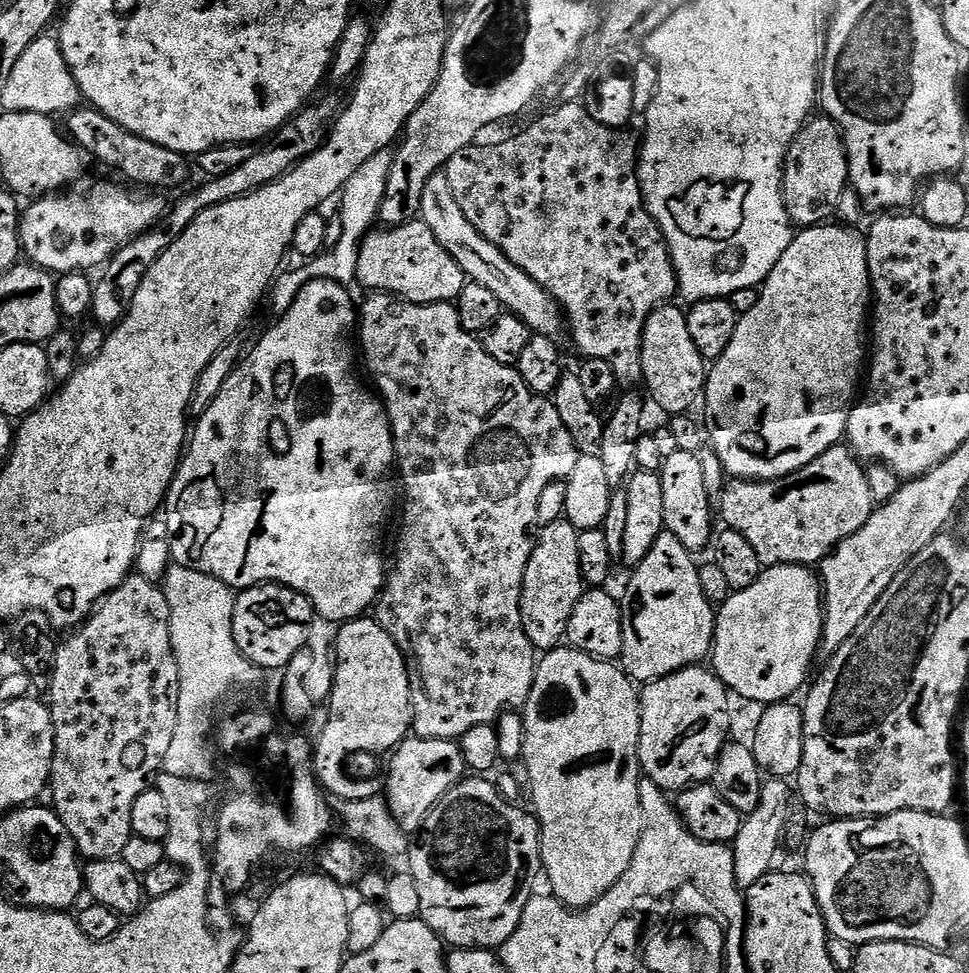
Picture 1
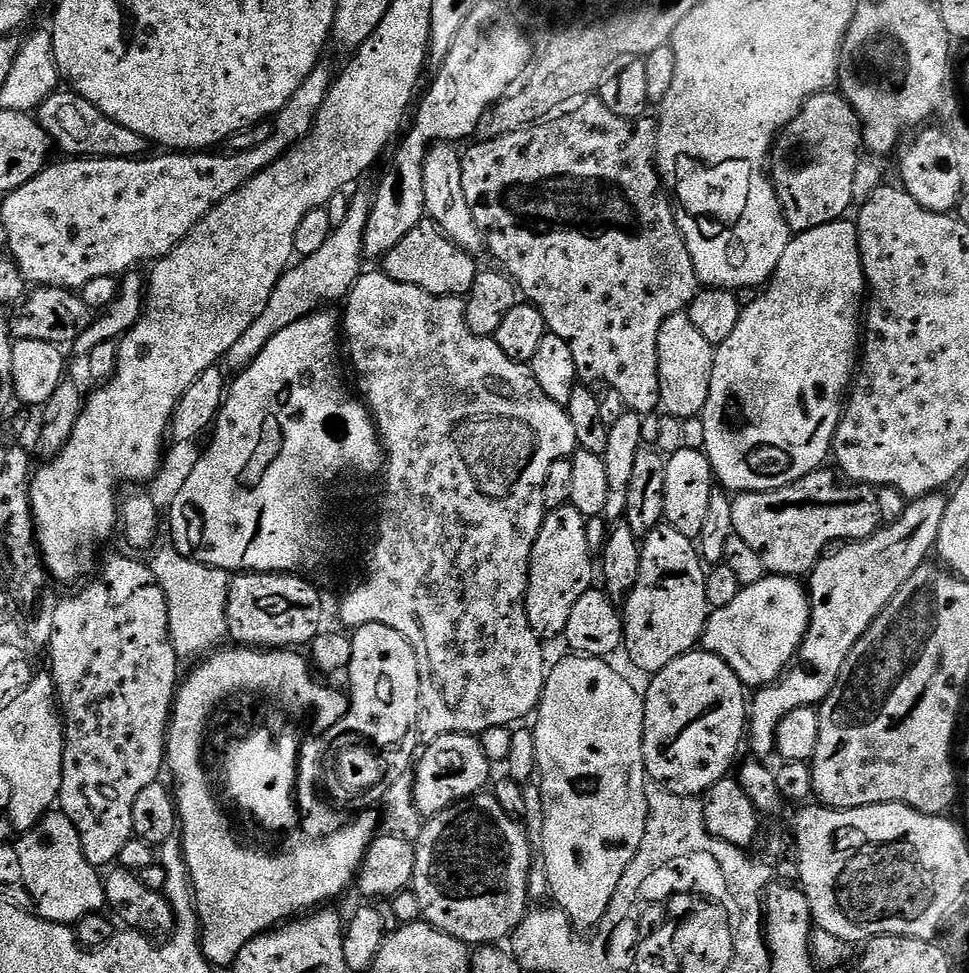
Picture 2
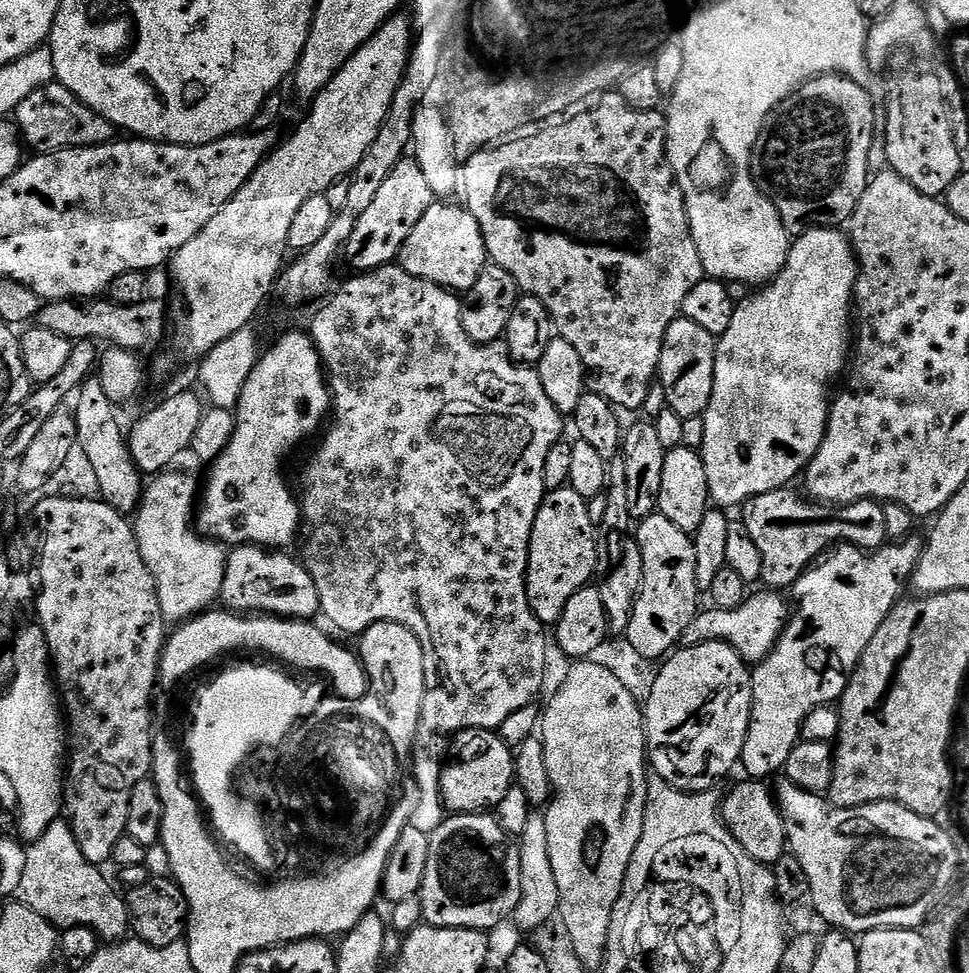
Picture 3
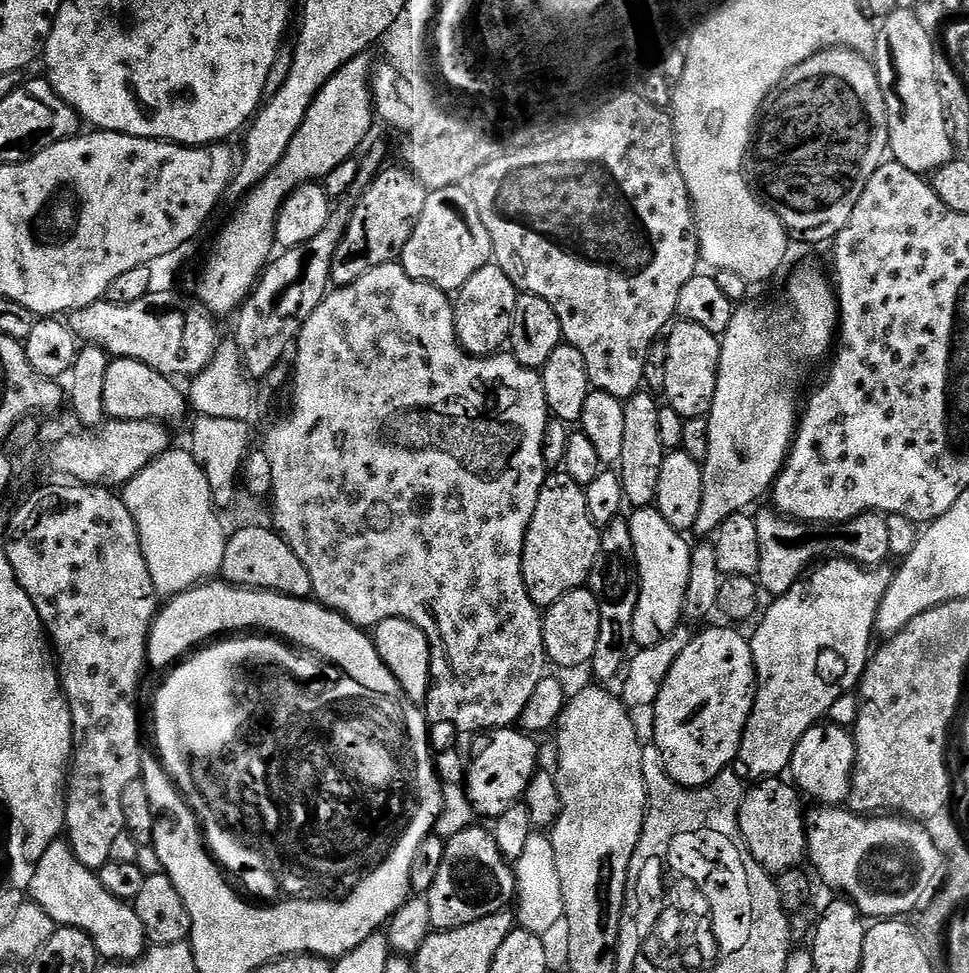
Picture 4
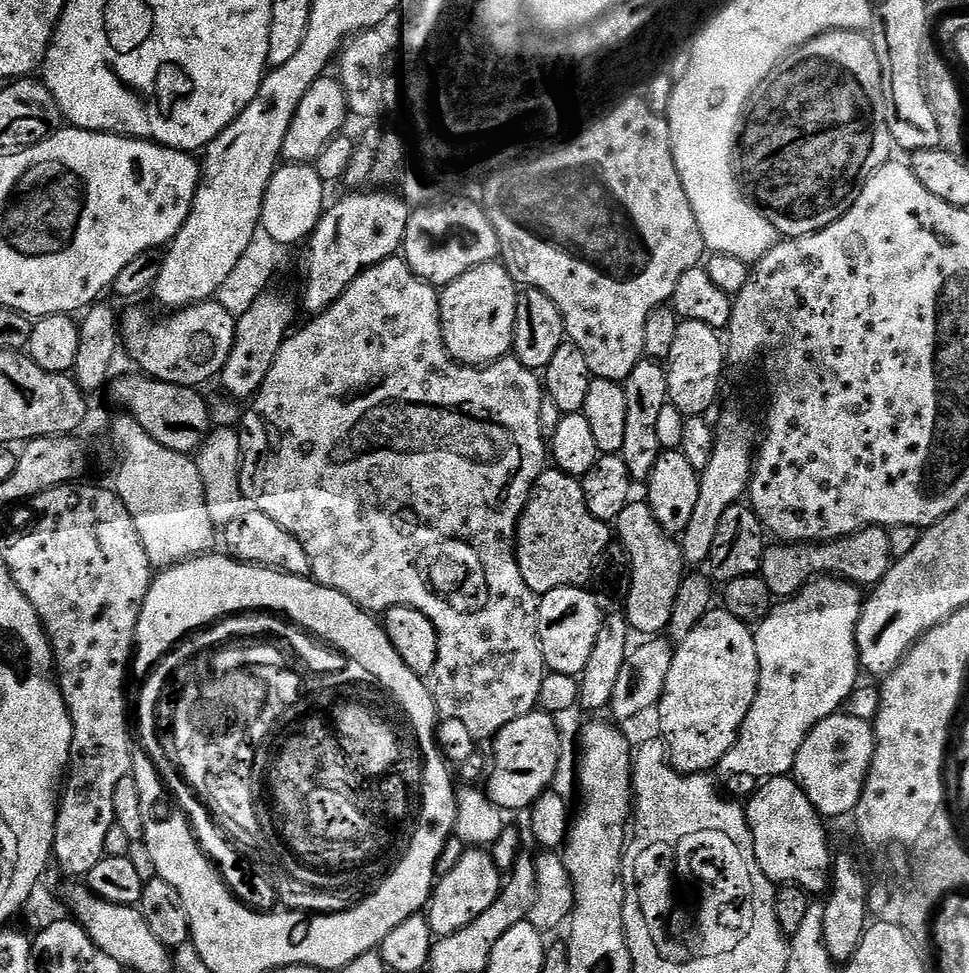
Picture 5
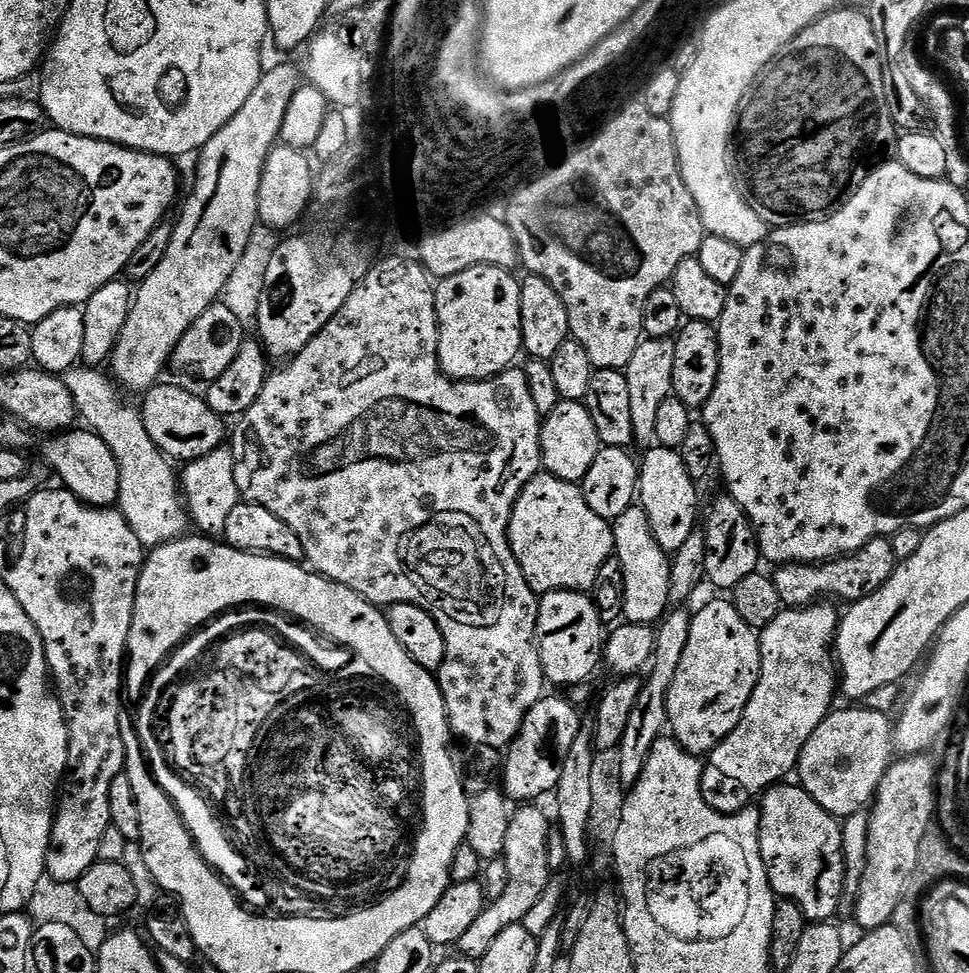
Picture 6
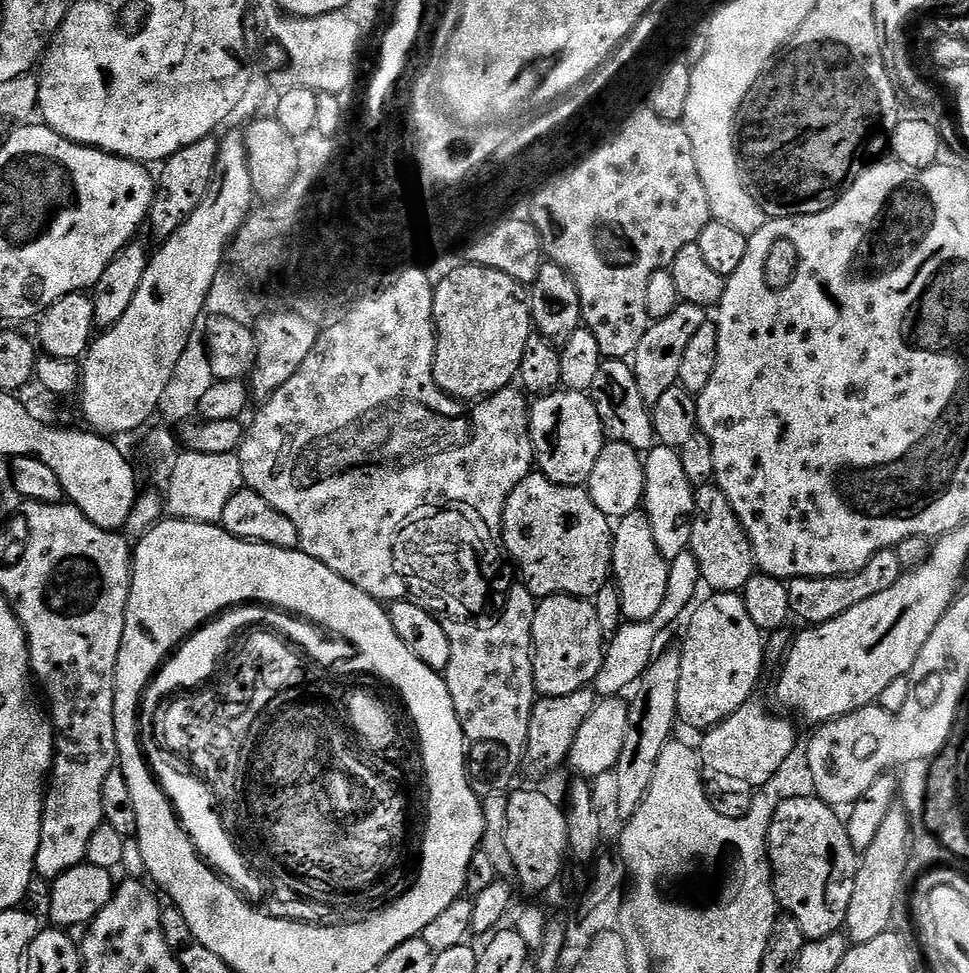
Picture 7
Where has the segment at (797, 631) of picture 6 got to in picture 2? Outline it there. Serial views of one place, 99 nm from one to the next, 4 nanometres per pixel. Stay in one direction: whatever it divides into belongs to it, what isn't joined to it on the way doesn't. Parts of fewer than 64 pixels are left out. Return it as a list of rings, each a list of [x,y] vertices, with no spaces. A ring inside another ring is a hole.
[[[944,494],[917,496],[909,503],[906,514],[898,518],[898,522],[884,524],[877,528],[874,535],[868,536],[865,540],[845,543],[831,554],[817,560],[816,567],[812,569],[806,580],[812,613],[804,640],[800,644],[798,658],[792,661],[788,671],[775,684],[767,684],[765,688],[759,689],[753,695],[756,697],[753,699],[751,697],[750,700],[746,740],[749,745],[752,743],[753,757],[768,758],[764,756],[773,755],[776,747],[776,731],[788,712],[798,707],[818,706],[830,694],[830,690],[834,690],[834,682],[838,682],[838,674],[842,674],[842,666],[850,650],[858,642],[858,638],[866,634],[874,618],[878,618],[878,614],[890,602],[890,598],[898,594],[902,582],[906,582],[906,578],[910,578],[910,574],[914,574],[914,570],[921,568],[933,555],[938,542],[938,530],[942,530],[942,517],[946,514],[947,505],[948,496]]]

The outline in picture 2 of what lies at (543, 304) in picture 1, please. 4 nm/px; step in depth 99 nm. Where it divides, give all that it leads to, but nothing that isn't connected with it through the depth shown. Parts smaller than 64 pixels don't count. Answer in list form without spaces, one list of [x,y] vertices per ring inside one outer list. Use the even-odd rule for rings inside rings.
[[[438,142],[432,145],[423,161],[423,196],[427,217],[444,235],[464,252],[473,256],[485,249],[483,236],[477,229],[470,206],[467,205],[462,185],[462,156],[451,143]]]

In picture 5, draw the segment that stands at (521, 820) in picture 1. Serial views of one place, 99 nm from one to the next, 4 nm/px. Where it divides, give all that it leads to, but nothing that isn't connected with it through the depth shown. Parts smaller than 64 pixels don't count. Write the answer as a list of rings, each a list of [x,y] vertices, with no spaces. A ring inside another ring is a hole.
[[[469,847],[458,858],[458,866],[450,874],[439,877],[426,905],[428,925],[433,937],[449,936],[474,922],[478,914],[486,914],[498,898],[502,887],[502,872],[496,867],[491,855],[479,847]]]

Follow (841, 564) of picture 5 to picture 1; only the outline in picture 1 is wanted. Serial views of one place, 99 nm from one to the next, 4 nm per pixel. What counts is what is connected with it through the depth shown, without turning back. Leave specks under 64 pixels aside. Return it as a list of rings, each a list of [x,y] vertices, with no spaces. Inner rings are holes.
[[[837,446],[826,450],[826,454],[822,454],[818,458],[814,458],[814,462],[810,462],[810,466],[806,466],[802,470],[798,470],[789,476],[783,476],[781,480],[741,480],[732,478],[725,483],[724,492],[720,495],[718,501],[718,516],[725,520],[727,527],[733,532],[742,534],[742,538],[746,538],[746,542],[750,542],[750,546],[754,546],[754,554],[758,554],[761,565],[771,566],[774,564],[802,564],[805,566],[816,566],[823,561],[824,557],[831,553],[832,549],[842,543],[846,538],[850,538],[850,534],[854,534],[858,530],[862,530],[862,526],[866,526],[866,522],[870,518],[870,514],[874,510],[872,499],[870,498],[870,482],[866,482],[866,468],[858,459],[855,452],[847,446]]]

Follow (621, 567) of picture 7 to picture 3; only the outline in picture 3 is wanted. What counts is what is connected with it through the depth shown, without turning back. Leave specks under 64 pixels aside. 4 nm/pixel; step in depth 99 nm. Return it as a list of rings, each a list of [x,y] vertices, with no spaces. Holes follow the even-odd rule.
[[[659,510],[639,521],[634,541],[641,548],[642,580],[640,592],[633,602],[626,637],[642,658],[656,662],[667,657],[681,643],[686,626],[690,626],[698,611],[694,546],[692,536],[678,530],[678,526]]]

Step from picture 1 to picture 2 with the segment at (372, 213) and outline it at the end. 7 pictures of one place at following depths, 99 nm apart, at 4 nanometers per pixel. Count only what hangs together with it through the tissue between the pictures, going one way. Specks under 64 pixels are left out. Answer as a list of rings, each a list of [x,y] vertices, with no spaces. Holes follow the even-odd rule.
[[[360,192],[350,199],[350,210],[346,210],[346,218],[341,224],[335,225],[326,238],[326,242],[315,254],[303,257],[299,262],[293,263],[287,272],[280,275],[278,286],[274,286],[274,294],[270,294],[270,302],[266,302],[266,310],[254,318],[250,330],[230,346],[227,356],[222,364],[229,373],[239,374],[247,368],[258,354],[278,334],[278,330],[286,330],[286,326],[294,326],[311,312],[323,309],[327,300],[343,301],[348,292],[354,286],[354,282],[362,275],[360,263],[366,260],[364,254],[364,235],[366,234],[366,222],[370,218],[373,193]]]

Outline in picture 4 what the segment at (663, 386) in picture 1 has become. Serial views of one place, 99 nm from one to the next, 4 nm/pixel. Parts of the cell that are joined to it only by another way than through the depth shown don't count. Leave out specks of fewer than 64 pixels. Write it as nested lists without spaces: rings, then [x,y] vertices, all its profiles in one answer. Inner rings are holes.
[[[680,320],[667,329],[664,348],[666,382],[662,396],[668,399],[665,400],[667,407],[675,410],[684,420],[707,417],[714,402],[714,390],[718,386],[719,339],[703,326],[694,326],[694,322]]]

